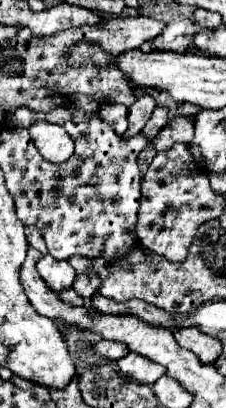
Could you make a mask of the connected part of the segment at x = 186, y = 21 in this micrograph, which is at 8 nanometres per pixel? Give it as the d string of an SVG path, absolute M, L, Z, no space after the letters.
M178 16L172 18L166 28L152 40L152 50L172 50L172 52L186 52L192 46L196 34L196 24L190 18Z

